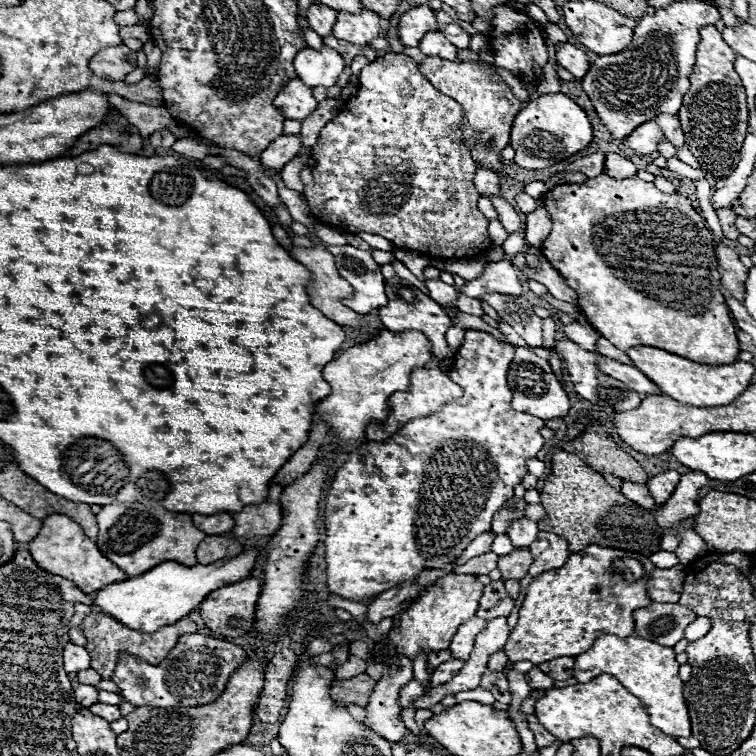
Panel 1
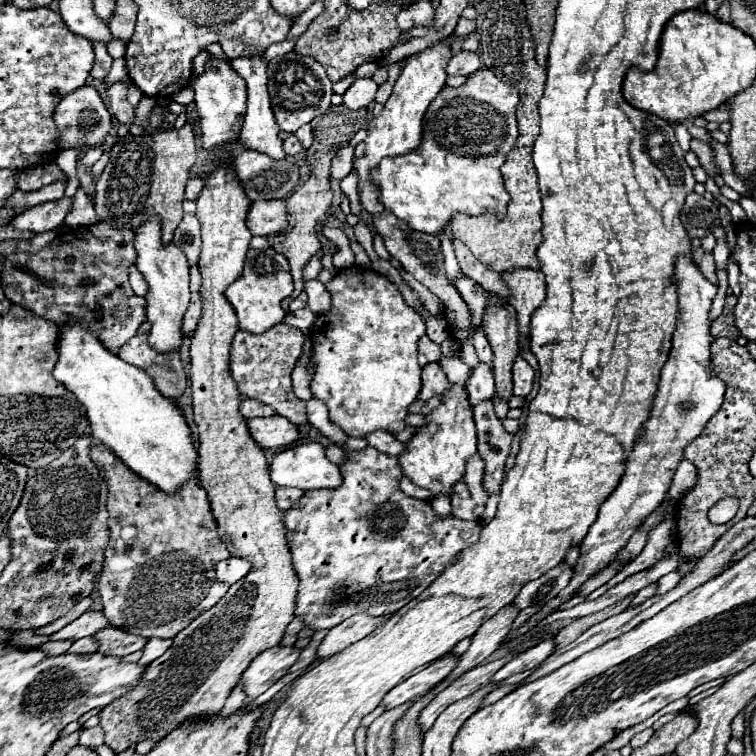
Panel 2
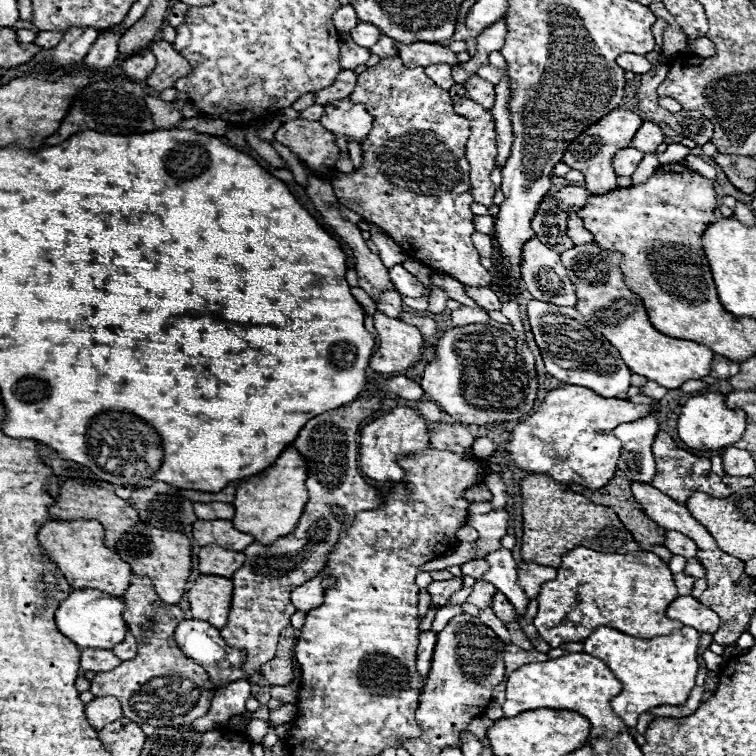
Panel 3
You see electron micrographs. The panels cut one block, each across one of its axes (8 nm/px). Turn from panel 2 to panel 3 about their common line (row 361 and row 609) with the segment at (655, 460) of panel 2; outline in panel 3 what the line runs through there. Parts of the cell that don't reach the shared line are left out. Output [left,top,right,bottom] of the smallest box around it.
[666,596,720,634]

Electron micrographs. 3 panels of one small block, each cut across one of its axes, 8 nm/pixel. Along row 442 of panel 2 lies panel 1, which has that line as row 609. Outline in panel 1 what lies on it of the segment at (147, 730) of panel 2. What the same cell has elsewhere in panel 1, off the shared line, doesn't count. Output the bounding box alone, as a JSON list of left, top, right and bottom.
[198,578,262,636]

